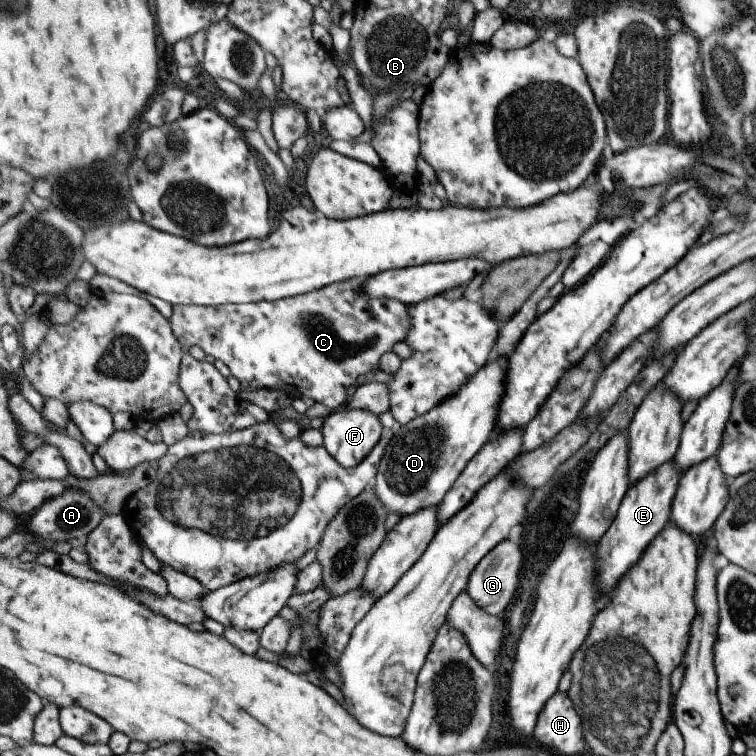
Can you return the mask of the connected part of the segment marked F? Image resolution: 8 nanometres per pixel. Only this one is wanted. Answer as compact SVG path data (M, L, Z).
M341 408L325 417L321 428L324 434L324 447L343 467L351 468L357 466L380 444L383 426L380 415L375 414L373 411Z

